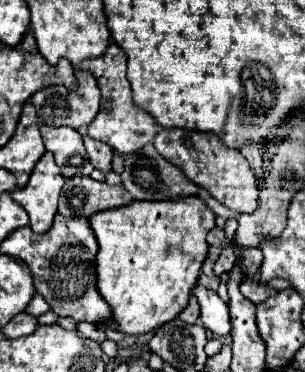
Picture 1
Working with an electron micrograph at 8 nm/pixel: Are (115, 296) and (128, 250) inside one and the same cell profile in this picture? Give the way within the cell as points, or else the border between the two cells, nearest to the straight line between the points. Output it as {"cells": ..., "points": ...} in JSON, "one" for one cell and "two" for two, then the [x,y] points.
{"cells":"one","points":[[126,265]]}

